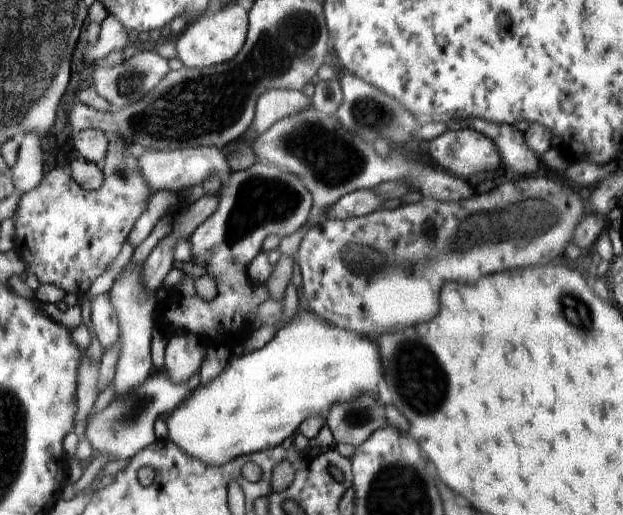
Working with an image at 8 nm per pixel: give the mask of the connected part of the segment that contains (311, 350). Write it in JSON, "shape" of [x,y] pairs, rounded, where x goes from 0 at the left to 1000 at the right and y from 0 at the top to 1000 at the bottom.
{"shape":[[[485,602],[480,610],[474,610],[469,621],[451,635],[451,641],[445,641],[440,656],[419,676],[419,680],[406,682],[388,693],[371,693],[363,718],[355,722],[355,728],[339,746],[329,746],[329,750],[319,750],[316,757],[310,757],[303,765],[303,773],[297,773],[297,781],[291,781],[271,808],[268,816],[270,854],[274,854],[281,866],[294,870],[294,878],[300,878],[300,885],[310,885],[313,893],[332,901],[332,905],[355,905],[355,901],[364,901],[384,885],[393,885],[393,882],[403,882],[403,878],[416,878],[416,874],[425,874],[429,870],[441,870],[448,866],[454,854],[461,849],[469,849],[478,839],[480,827],[496,812],[496,808],[518,808],[522,819],[525,819],[525,800],[535,784],[541,781],[560,781],[579,765],[599,765],[607,769],[607,744],[615,736],[615,703],[612,703],[612,683],[608,676],[596,664],[594,656],[587,650],[576,650],[575,647],[544,639],[535,629],[525,629],[522,621],[515,621],[501,614],[491,602]]]}

